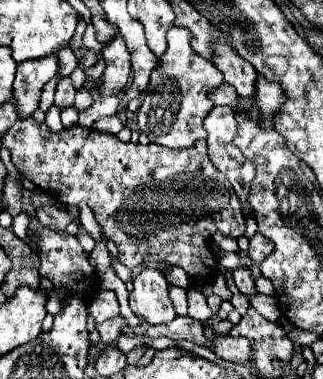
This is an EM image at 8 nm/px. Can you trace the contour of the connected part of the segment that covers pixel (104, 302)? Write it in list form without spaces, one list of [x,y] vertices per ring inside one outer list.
[[[100,290],[98,296],[94,296],[94,300],[90,302],[88,314],[94,318],[96,324],[102,324],[102,322],[106,322],[110,318],[118,318],[120,308],[118,308],[116,294],[112,290]]]

